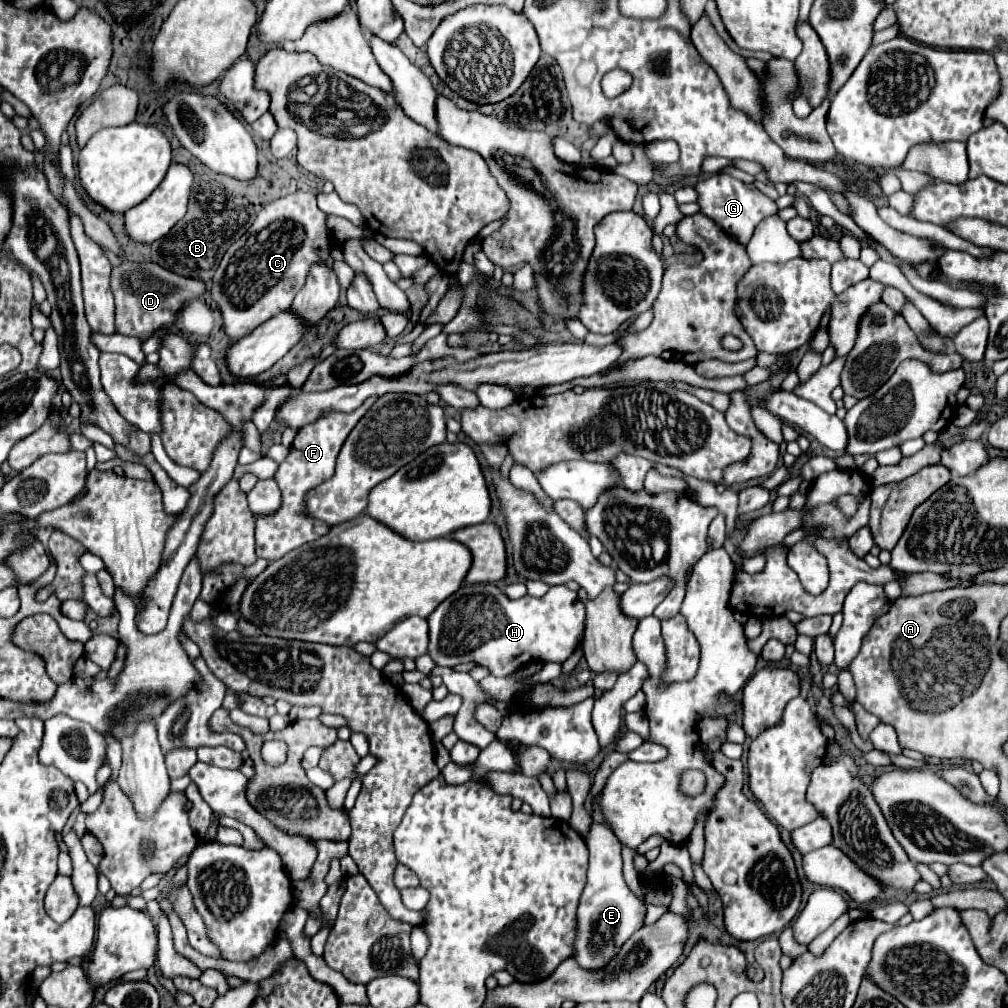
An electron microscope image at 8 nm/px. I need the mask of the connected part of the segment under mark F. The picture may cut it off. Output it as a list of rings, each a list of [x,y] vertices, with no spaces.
[[[368,399],[362,407],[352,411],[350,415],[326,415],[318,423],[312,423],[298,431],[292,451],[286,457],[284,463],[280,463],[274,479],[278,481],[278,487],[282,491],[282,507],[274,515],[262,515],[254,517],[256,521],[256,555],[268,561],[280,559],[290,549],[296,549],[304,543],[316,541],[320,535],[328,533],[328,527],[306,517],[304,511],[304,495],[310,487],[316,487],[324,479],[330,479],[334,475],[334,463],[338,457],[338,451],[342,443],[346,441],[348,433],[354,429],[354,425],[360,421],[360,417],[372,407],[374,399]]]

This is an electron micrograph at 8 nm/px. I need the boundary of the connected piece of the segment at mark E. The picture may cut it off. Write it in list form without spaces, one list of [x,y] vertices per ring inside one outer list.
[[[592,823],[586,833],[586,843],[590,849],[590,867],[588,867],[588,885],[582,893],[578,907],[578,939],[576,939],[576,959],[582,967],[600,967],[612,959],[614,951],[644,925],[646,907],[644,903],[628,889],[622,877],[622,857],[620,841],[606,823]]]

